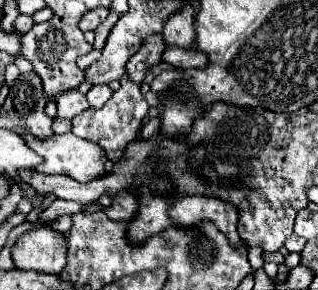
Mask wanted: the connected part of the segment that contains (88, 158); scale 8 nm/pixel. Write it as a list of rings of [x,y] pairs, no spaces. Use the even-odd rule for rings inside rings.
[[[65,133],[65,135],[53,135],[51,139],[35,139],[33,135],[23,135],[23,139],[27,141],[27,145],[45,159],[43,165],[39,165],[35,171],[39,173],[47,173],[47,175],[69,175],[79,183],[89,183],[95,181],[97,177],[103,177],[107,173],[107,155],[103,155],[103,149],[97,143],[87,143],[85,139],[79,139],[73,133]]]

